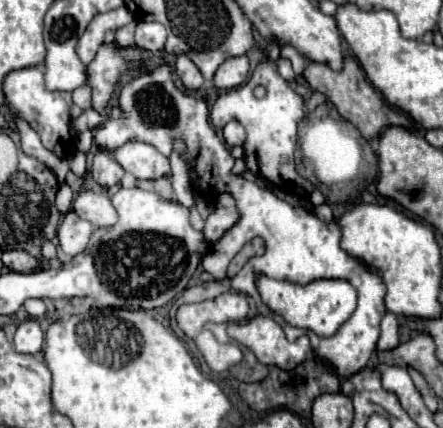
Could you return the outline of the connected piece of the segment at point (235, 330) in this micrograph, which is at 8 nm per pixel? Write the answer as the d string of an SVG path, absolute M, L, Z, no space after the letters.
M256 315L248 323L228 323L228 335L246 345L260 363L278 365L282 369L290 369L290 365L302 363L310 349L308 335L302 335L296 341L288 341L282 327L266 315Z

